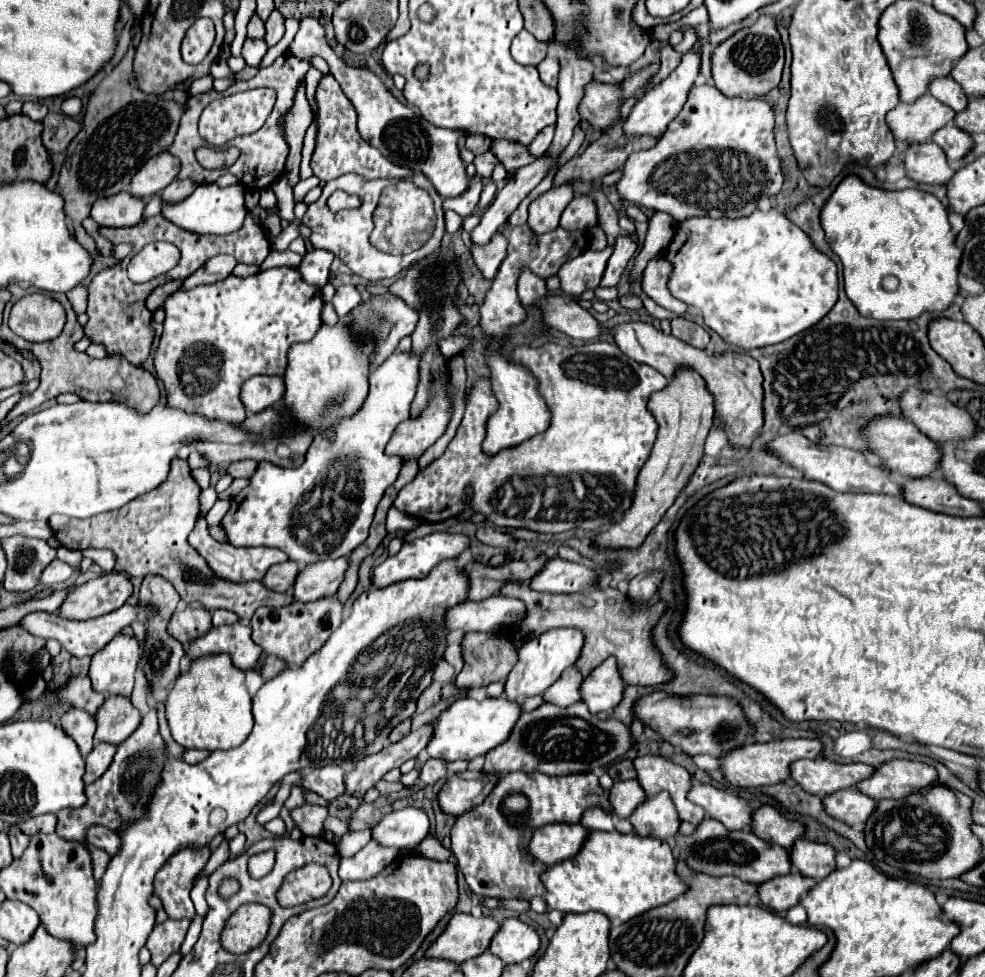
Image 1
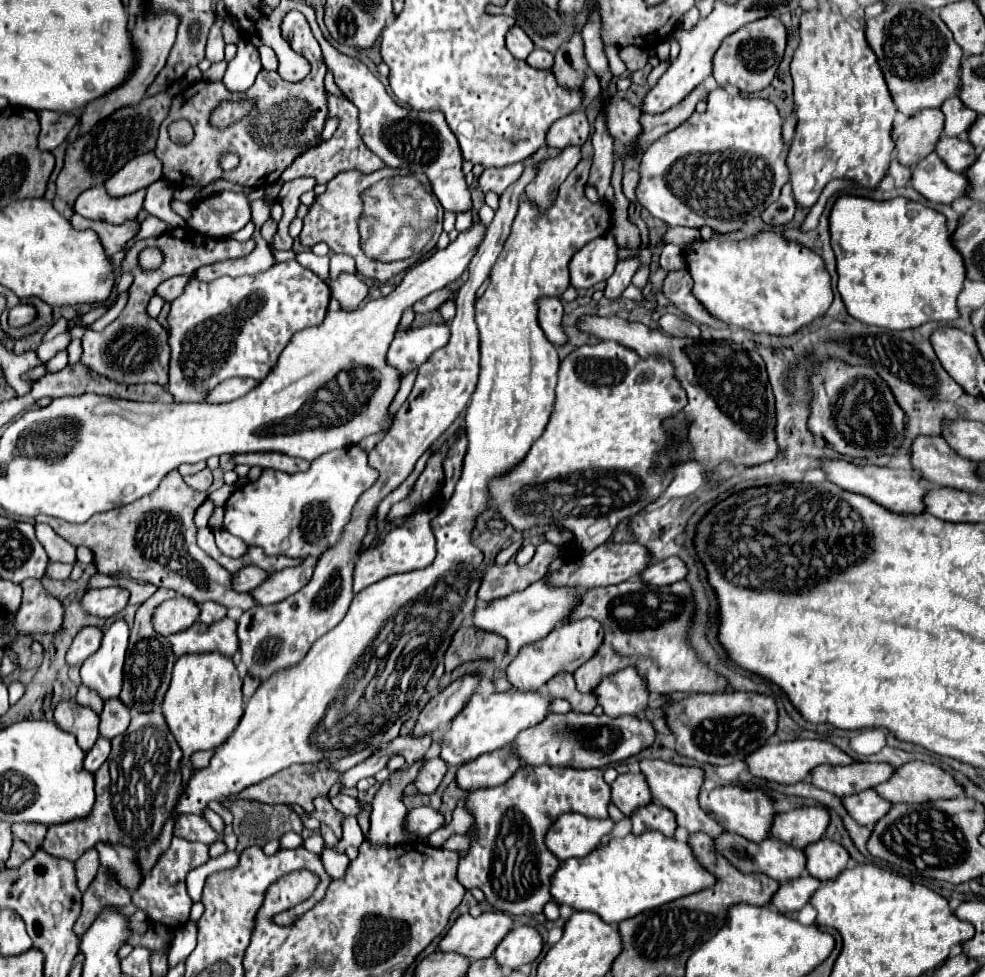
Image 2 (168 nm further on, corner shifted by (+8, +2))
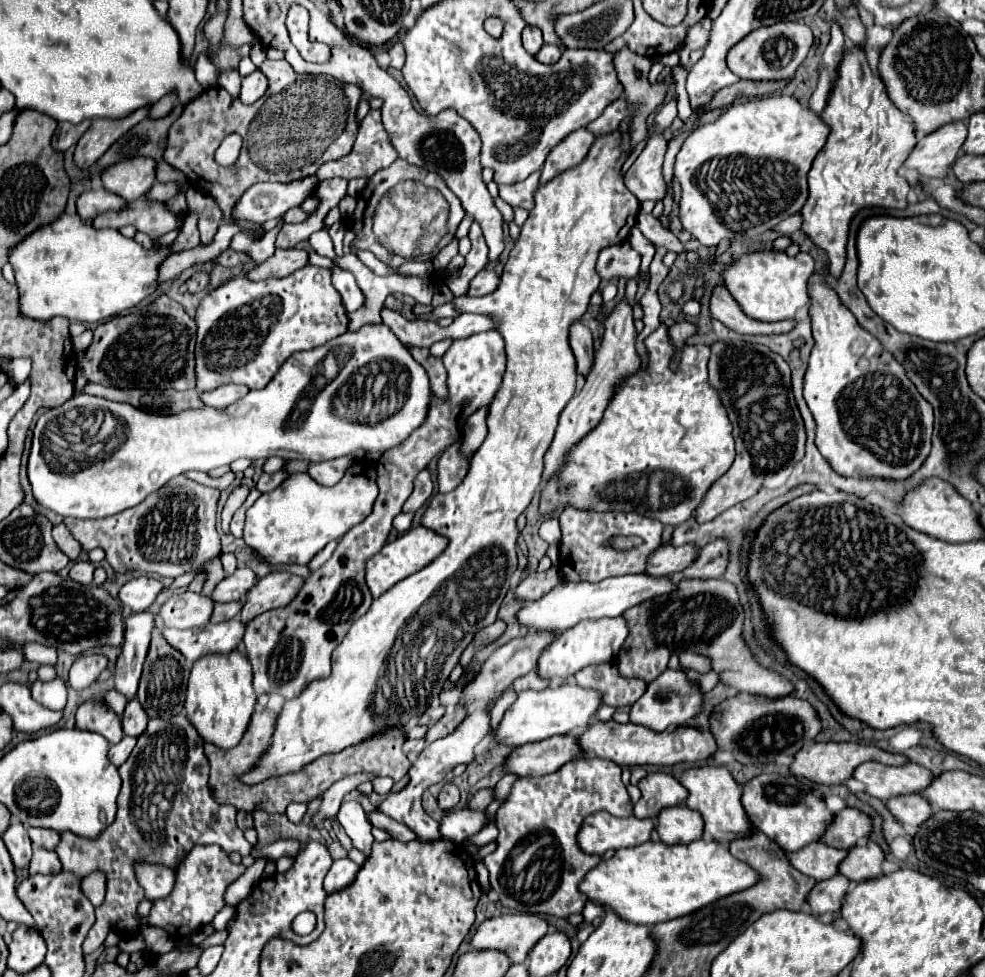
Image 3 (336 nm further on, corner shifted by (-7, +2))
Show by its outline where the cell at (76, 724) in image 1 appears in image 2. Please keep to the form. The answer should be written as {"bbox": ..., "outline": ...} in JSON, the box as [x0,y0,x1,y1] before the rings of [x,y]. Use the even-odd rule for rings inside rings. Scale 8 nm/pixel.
{"bbox":[54,699,100,751],"outline":[[[74,699],[58,703],[58,707],[54,711],[54,721],[60,729],[76,735],[76,739],[84,751],[90,751],[100,735],[98,733],[100,717],[90,707],[78,705]]]}

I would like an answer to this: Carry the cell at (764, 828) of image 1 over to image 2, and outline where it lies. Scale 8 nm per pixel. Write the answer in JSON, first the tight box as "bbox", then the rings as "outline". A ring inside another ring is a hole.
{"bbox":[772,805,830,847],"outline":[[[810,805],[788,813],[778,813],[772,825],[772,837],[792,845],[808,847],[826,835],[830,825],[830,813],[824,805]]]}

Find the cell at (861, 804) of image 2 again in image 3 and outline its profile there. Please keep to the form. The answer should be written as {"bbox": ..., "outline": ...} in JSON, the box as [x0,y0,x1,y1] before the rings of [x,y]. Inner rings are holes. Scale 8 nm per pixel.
{"bbox":[885,795,931,829],"outline":[[[901,795],[887,799],[885,805],[893,813],[893,817],[907,829],[915,829],[931,817],[931,805],[921,795]]]}

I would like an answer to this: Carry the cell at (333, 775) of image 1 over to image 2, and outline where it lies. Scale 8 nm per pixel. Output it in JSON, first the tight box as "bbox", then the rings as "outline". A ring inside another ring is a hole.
{"bbox":[332,793,362,815],"outline":[[[338,793],[338,795],[332,799],[332,805],[334,805],[340,813],[344,813],[344,815],[358,815],[358,813],[362,811],[360,801],[358,801],[358,799],[352,799],[352,797],[344,795],[344,793]]]}

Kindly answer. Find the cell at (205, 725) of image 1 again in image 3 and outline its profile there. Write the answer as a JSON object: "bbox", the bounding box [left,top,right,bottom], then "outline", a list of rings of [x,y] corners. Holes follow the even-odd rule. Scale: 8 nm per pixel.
{"bbox":[185,651,257,749],"outline":[[[231,651],[227,655],[205,655],[199,661],[195,661],[187,685],[185,713],[191,725],[203,737],[203,741],[213,743],[221,749],[231,749],[241,741],[243,733],[249,727],[253,707],[257,701],[251,681],[251,663],[239,651]]]}

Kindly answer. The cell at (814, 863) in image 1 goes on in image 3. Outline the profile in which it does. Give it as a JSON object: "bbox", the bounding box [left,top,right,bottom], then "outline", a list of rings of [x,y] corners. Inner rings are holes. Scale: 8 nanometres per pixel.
{"bbox":[839,843,883,881],"outline":[[[857,843],[847,851],[847,859],[839,865],[839,873],[845,875],[849,881],[865,881],[883,875],[881,873],[881,863],[883,863],[883,851],[877,843]]]}

